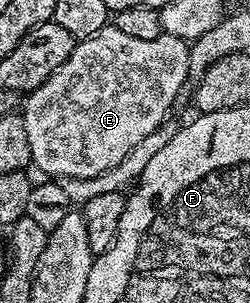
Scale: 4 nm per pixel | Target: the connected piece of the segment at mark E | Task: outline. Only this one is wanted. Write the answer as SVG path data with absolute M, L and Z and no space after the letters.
M105 26L102 30L98 30L98 34L79 41L76 49L70 54L70 58L66 58L66 62L62 62L62 66L58 66L58 70L54 70L54 74L50 74L50 78L46 78L46 82L42 82L42 86L38 86L23 97L22 115L26 126L26 138L30 138L31 163L41 167L51 178L61 176L82 179L94 178L95 175L100 175L104 171L110 170L111 167L116 167L122 159L130 154L138 142L141 142L148 134L153 134L157 127L169 119L168 111L171 110L172 103L179 96L184 82L190 78L188 71L189 47L189 41L182 38L161 34L153 39L137 39L132 35L122 34L122 31L113 26Z

